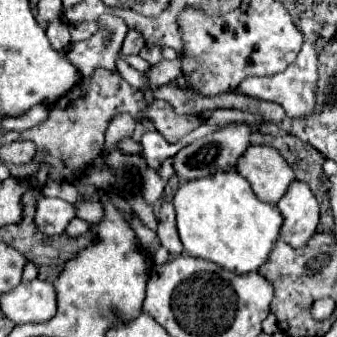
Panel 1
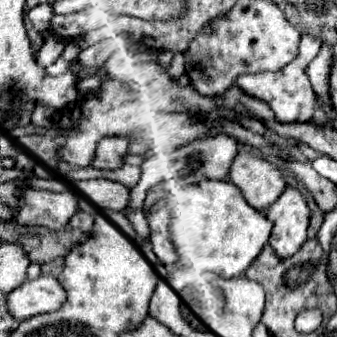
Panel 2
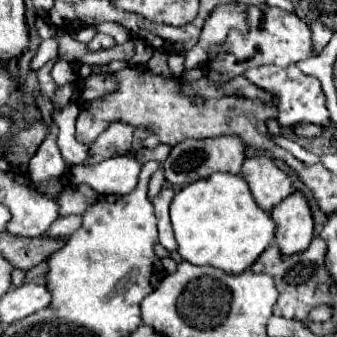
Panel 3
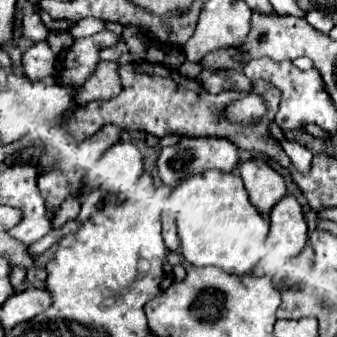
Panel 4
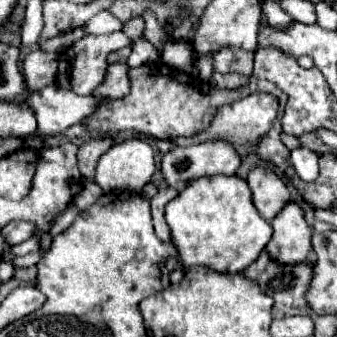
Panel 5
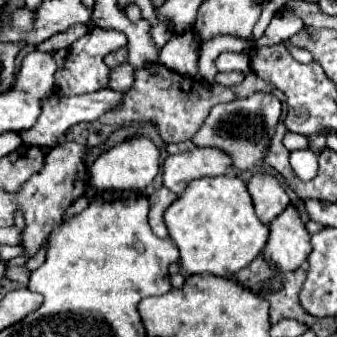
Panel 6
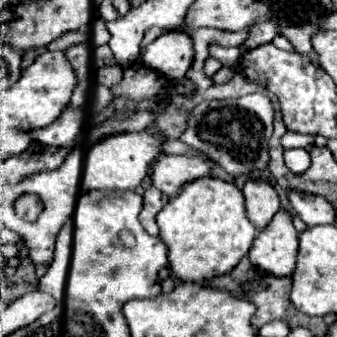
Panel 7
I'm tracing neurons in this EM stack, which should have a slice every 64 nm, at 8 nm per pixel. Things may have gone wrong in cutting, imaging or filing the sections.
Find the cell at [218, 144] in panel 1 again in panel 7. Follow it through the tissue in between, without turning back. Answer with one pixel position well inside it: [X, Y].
[174, 172]

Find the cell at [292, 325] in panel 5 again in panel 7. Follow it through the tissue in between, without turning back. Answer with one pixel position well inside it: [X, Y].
[276, 331]

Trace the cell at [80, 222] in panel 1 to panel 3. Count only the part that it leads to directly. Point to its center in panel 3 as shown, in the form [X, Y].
[64, 226]

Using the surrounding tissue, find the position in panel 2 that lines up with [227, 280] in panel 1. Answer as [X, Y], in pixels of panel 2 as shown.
[216, 284]

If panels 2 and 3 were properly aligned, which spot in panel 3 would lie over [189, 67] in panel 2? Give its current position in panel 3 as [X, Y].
[195, 66]

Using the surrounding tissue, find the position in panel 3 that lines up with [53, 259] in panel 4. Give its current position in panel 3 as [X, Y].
[48, 256]

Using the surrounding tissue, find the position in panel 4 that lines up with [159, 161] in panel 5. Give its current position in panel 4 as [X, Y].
[154, 159]

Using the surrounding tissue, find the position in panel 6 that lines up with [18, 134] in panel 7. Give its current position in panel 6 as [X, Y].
[7, 134]

